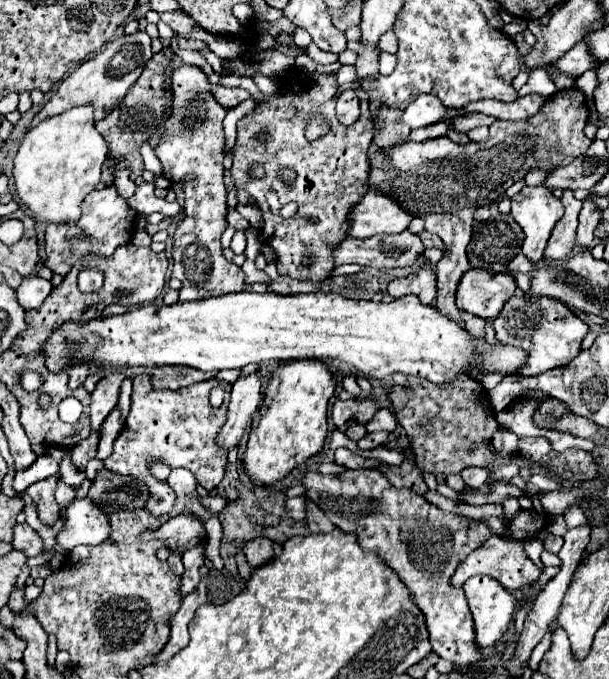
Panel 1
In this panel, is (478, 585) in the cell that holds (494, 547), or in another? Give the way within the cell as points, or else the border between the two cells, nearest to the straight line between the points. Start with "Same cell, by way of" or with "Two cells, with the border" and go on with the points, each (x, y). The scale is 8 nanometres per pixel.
Two cells, with the border (462, 589), (463, 584), (469, 578), (476, 575), (487, 575), (497, 580), (510, 593), (517, 594)

